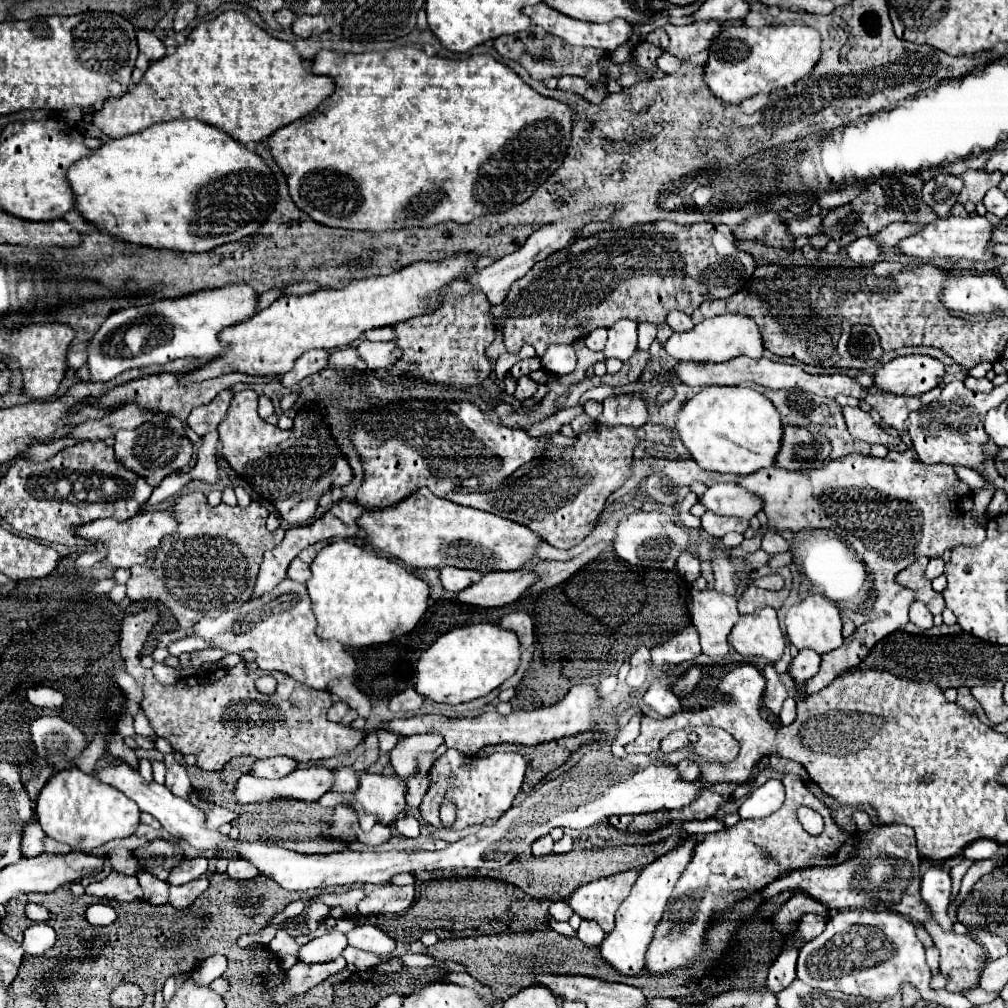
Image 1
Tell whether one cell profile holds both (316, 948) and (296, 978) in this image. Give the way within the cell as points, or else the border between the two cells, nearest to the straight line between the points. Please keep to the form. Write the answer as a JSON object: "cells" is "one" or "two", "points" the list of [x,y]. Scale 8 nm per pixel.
{"cells":"two","points":[[299,960],[301,960],[304,964],[326,963],[329,961],[334,961],[337,957],[341,956]]}

